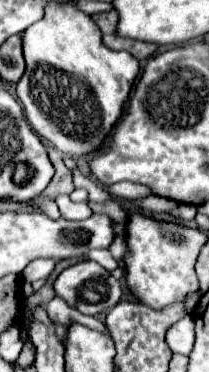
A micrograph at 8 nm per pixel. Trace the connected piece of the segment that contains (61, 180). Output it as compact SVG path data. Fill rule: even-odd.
M48 144L48 156L50 156L50 160L52 160L54 168L56 168L56 174L54 174L52 182L48 184L48 188L42 192L42 196L56 198L58 194L70 194L70 192L74 190L74 184L72 184L72 172L64 166L62 152Z

